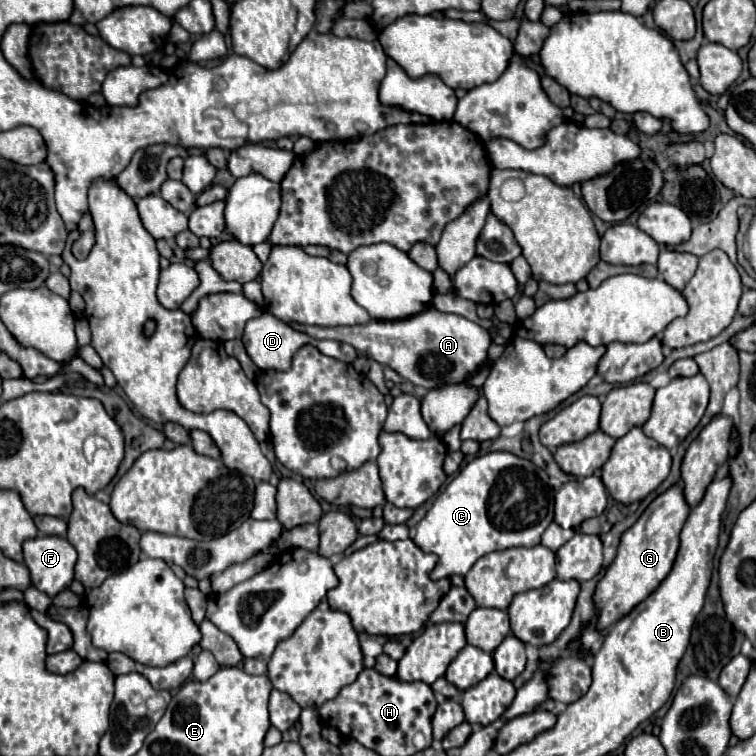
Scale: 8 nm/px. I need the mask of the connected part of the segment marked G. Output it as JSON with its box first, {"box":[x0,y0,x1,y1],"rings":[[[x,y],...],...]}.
{"box":[595,483,691,629],"rings":[[[675,483],[665,493],[655,497],[651,505],[643,511],[643,515],[637,519],[637,523],[623,533],[617,557],[609,565],[605,577],[599,581],[595,591],[599,629],[609,629],[619,617],[627,615],[637,603],[649,597],[649,593],[653,593],[657,585],[667,577],[673,567],[679,549],[679,533],[683,523],[687,521],[689,511],[691,507],[685,501],[683,489]]]}

